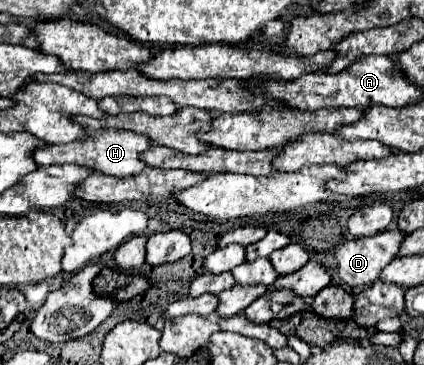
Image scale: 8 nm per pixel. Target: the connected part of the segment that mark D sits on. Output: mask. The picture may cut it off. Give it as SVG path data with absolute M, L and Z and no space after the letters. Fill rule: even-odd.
M386 230L382 234L356 238L338 246L334 250L334 258L340 282L350 288L374 284L380 270L394 260L404 236L406 234L400 230Z

